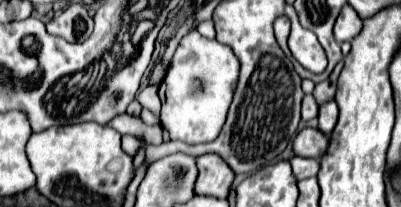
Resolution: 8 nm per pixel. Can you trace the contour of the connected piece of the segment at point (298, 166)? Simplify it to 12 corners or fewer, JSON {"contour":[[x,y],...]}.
{"contour":[[292,156],[296,180],[316,176],[320,170],[318,160]]}

